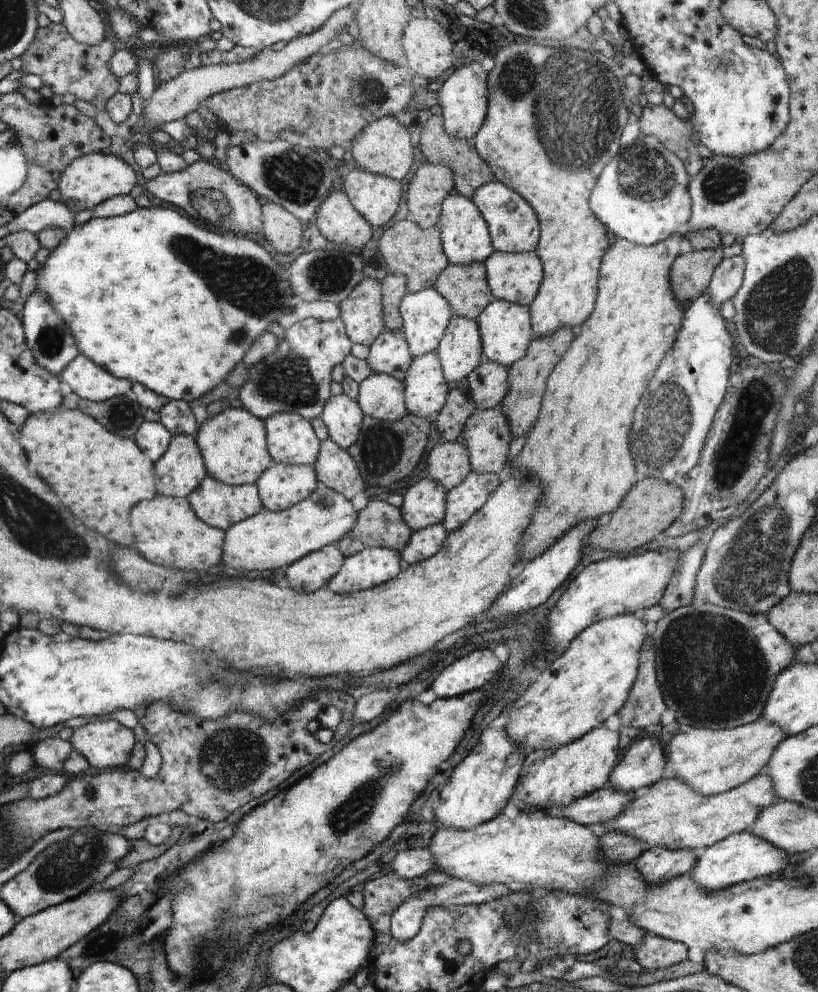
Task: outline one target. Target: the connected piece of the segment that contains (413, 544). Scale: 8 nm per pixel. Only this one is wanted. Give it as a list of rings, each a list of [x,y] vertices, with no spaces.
[[[442,523],[414,531],[407,548],[401,553],[404,565],[420,563],[434,556],[447,540]]]

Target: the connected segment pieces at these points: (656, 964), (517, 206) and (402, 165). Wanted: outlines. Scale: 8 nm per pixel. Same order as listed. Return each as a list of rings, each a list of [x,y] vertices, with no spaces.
[[[646,933],[643,937],[642,943],[635,948],[636,961],[644,971],[656,971],[659,969],[666,969],[680,962],[687,960],[687,947],[680,942],[675,942],[662,936],[654,935],[653,933]]]
[[[495,180],[478,188],[472,200],[486,222],[495,251],[530,253],[537,250],[539,244],[538,218],[530,204],[520,194]]]
[[[383,117],[369,123],[351,142],[352,155],[356,168],[365,172],[385,175],[396,181],[401,181],[409,172],[413,160],[411,136],[407,128],[399,122],[398,117]]]

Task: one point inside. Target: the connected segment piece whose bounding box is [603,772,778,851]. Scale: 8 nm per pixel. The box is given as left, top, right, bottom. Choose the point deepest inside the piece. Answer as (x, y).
(668, 815)

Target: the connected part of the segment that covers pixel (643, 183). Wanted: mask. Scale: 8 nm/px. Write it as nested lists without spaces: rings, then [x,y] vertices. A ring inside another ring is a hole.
[[[640,135],[634,144],[616,152],[616,156],[604,166],[596,186],[592,188],[589,206],[596,219],[614,236],[638,245],[651,246],[676,235],[688,223],[691,216],[688,174],[683,163],[658,138]]]

